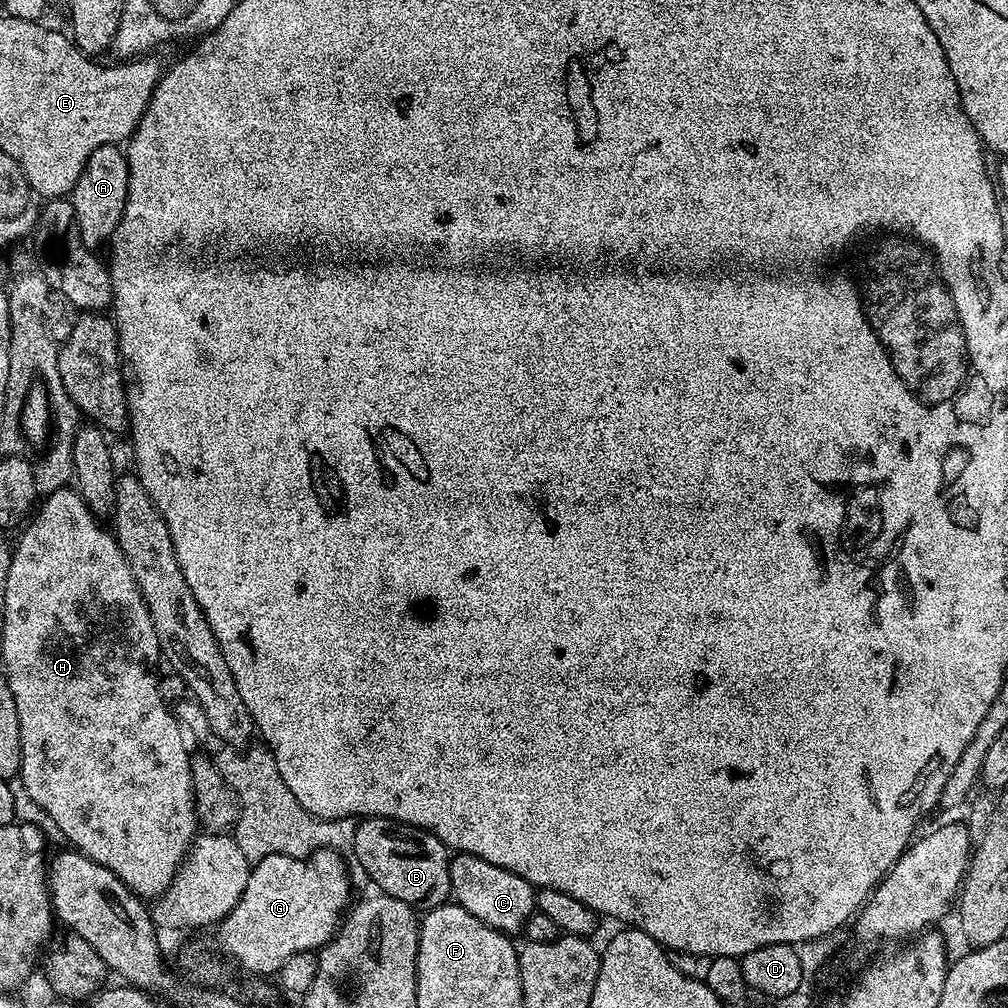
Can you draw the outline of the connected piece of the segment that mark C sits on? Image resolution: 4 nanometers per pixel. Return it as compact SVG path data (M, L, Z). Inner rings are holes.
M465 852L453 855L450 860L450 882L455 903L474 914L478 922L486 922L486 926L498 932L519 933L536 911L537 889L526 882L526 878L510 870L502 870L502 866L486 862L486 858L478 858Z

